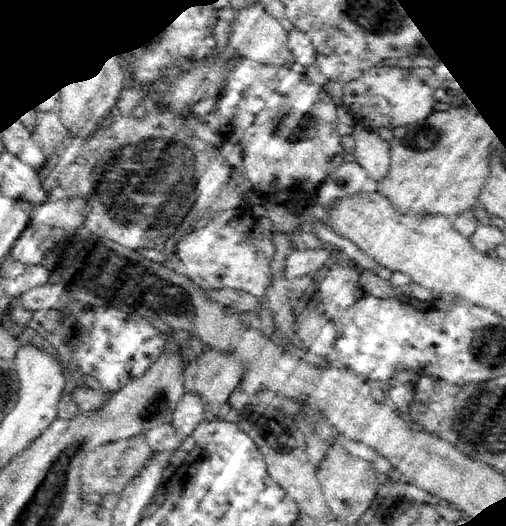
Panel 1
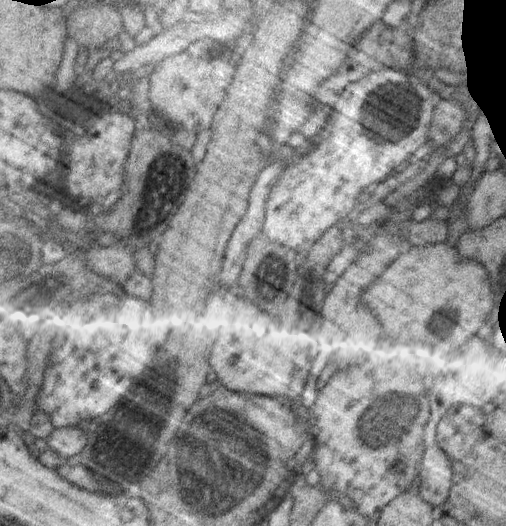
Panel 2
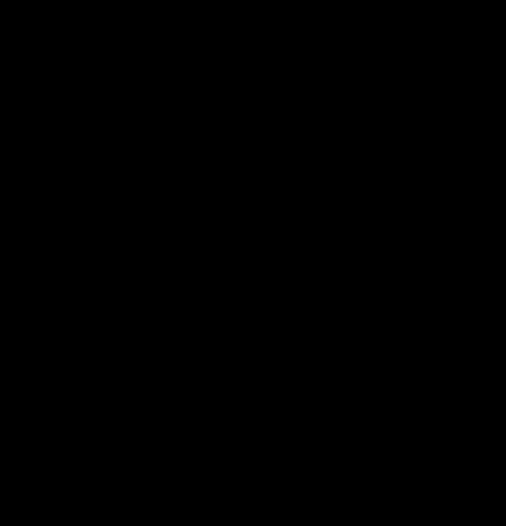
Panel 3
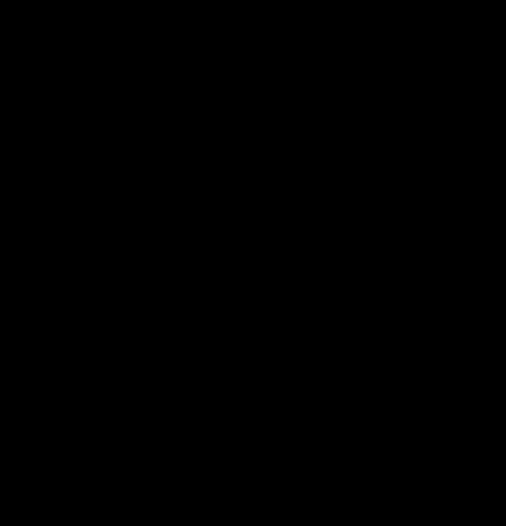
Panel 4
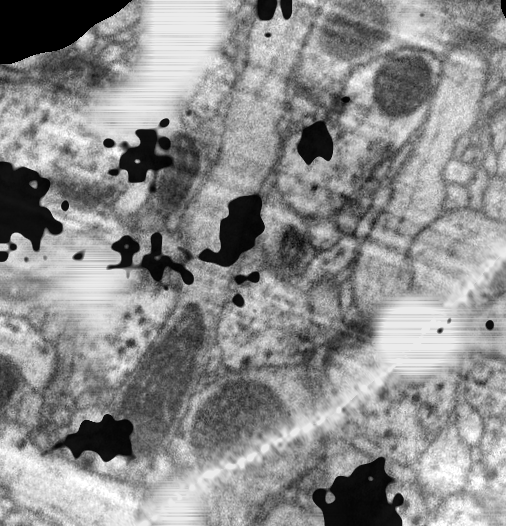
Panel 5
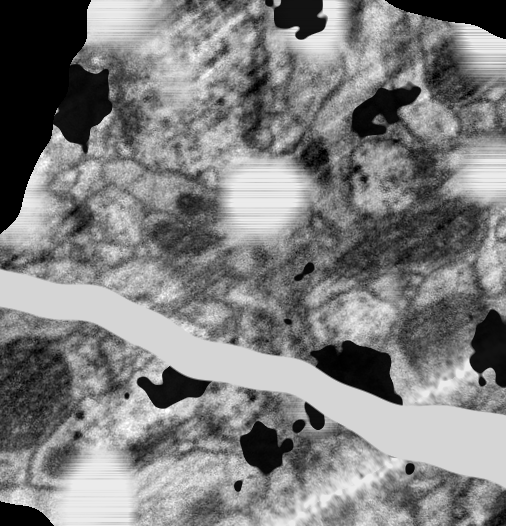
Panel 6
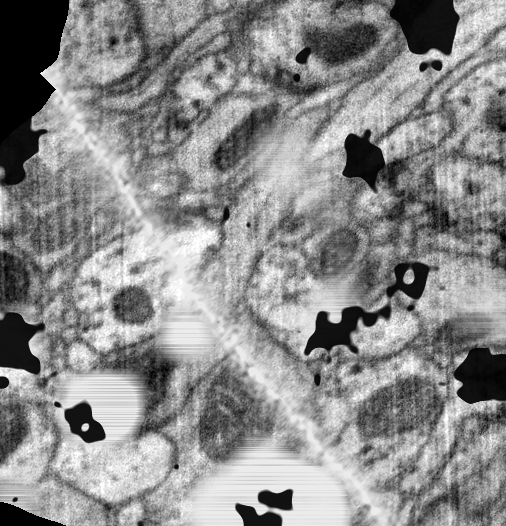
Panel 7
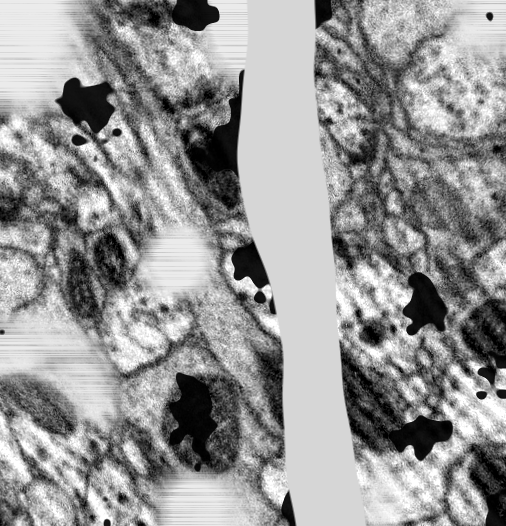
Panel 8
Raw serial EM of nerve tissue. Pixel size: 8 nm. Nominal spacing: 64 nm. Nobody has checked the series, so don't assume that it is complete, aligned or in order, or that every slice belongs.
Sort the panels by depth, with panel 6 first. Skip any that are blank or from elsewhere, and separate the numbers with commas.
6, 1, 5, 2, 8, 7

